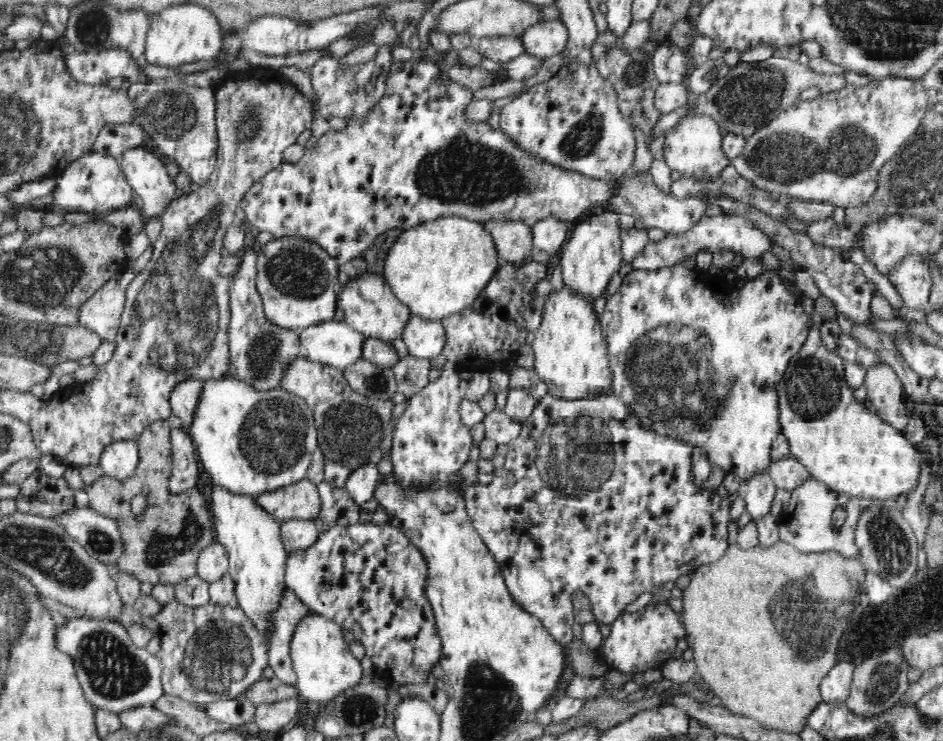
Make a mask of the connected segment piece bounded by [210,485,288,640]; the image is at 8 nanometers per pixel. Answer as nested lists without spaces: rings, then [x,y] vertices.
[[[212,486],[210,506],[215,538],[228,551],[229,573],[234,579],[238,606],[244,609],[267,640],[267,624],[270,622],[267,616],[285,587],[288,553],[280,536],[281,523],[262,508],[255,497],[233,493],[222,486]]]

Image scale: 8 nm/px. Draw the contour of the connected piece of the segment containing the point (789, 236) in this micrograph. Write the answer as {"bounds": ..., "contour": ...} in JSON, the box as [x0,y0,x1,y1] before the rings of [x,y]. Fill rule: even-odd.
{"bounds":[698,193,874,326],"contour":[[[704,193],[704,196],[700,196],[698,199],[706,205],[718,206],[720,212],[724,215],[736,215],[744,217],[745,219],[753,221],[758,229],[762,230],[772,244],[777,244],[788,250],[788,254],[791,256],[791,261],[797,264],[798,268],[803,268],[816,283],[816,287],[819,288],[822,299],[830,299],[836,310],[840,314],[844,314],[846,320],[858,324],[858,326],[868,326],[872,324],[874,320],[874,311],[872,311],[872,286],[868,278],[864,276],[864,272],[854,262],[849,262],[842,257],[838,250],[833,250],[823,245],[818,245],[812,242],[808,236],[800,234],[800,232],[794,232],[792,228],[786,228],[786,224],[778,222],[772,216],[761,212],[758,208],[748,204],[746,202],[736,201],[736,198],[727,196],[726,193]]]}

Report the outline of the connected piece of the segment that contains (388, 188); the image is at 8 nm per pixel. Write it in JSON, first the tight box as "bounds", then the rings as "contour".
{"bounds":[239,60,617,266],"contour":[[[406,60],[393,63],[386,78],[386,92],[384,96],[366,116],[360,120],[350,118],[346,121],[346,128],[343,130],[329,130],[320,136],[311,149],[306,149],[302,158],[292,163],[280,163],[276,168],[267,172],[262,178],[256,181],[239,205],[246,214],[246,219],[261,232],[269,232],[273,239],[302,238],[318,244],[340,266],[359,258],[366,248],[374,244],[374,240],[383,233],[394,230],[409,230],[430,221],[442,219],[443,217],[458,216],[475,220],[484,224],[488,219],[514,219],[523,220],[530,226],[534,226],[539,220],[555,217],[565,221],[574,227],[578,220],[584,218],[594,208],[604,208],[617,198],[617,184],[612,181],[588,179],[582,173],[562,170],[560,167],[550,166],[540,162],[531,154],[520,150],[513,142],[507,140],[501,130],[493,130],[488,122],[469,124],[465,120],[464,109],[472,101],[472,90],[466,90],[455,82],[448,82],[442,75],[440,66],[426,60]]]}

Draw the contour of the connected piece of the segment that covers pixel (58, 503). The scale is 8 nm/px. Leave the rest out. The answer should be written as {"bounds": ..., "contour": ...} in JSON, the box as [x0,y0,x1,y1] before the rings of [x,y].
{"bounds":[16,470,76,519],"contour":[[[37,470],[20,486],[16,505],[22,514],[56,519],[76,510],[76,492],[64,477],[51,478]]]}

